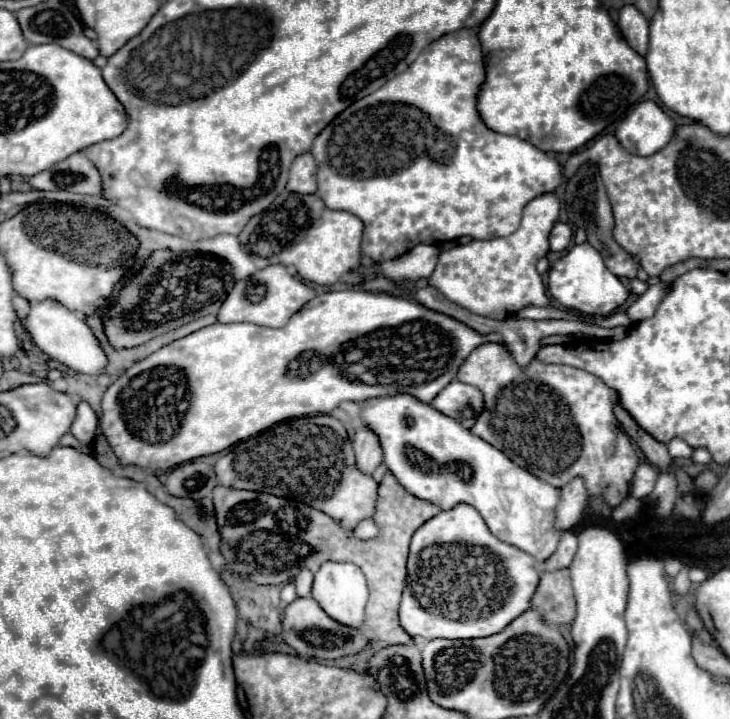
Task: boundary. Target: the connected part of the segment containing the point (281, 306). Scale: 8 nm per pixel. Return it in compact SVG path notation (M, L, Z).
M270 265L234 285L234 289L228 293L224 305L218 311L218 323L246 321L264 327L284 327L288 319L314 295L314 289L308 287L304 281L288 275L284 265Z

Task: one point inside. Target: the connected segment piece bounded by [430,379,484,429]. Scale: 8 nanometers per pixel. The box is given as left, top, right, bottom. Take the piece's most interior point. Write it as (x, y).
(464, 403)

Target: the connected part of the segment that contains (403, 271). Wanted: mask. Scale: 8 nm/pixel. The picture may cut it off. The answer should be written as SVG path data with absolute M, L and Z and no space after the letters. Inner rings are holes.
M416 245L402 257L382 261L378 265L378 275L400 283L400 281L412 281L416 283L418 279L428 279L436 267L440 255L438 245Z

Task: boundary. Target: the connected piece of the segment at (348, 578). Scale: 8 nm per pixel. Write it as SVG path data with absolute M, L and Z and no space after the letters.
M328 561L320 567L320 571L314 575L314 587L312 597L318 601L318 605L332 617L334 621L340 621L340 625L348 625L352 629L360 629L366 619L366 603L368 603L368 587L364 573L352 565L352 563L336 563Z

